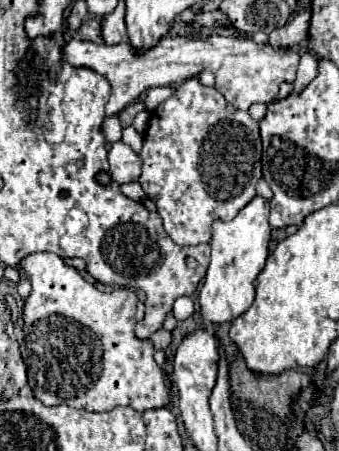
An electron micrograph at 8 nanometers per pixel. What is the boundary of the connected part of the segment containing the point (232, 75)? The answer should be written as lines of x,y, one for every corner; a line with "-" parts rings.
209,34
187,38
161,38
157,46
145,52
135,52
129,42
107,46
85,40
71,40
63,46
65,60
73,66
85,66
105,76
111,84
111,100
105,106
105,116
119,114
129,102
137,100
145,90
169,84
181,84
197,76
201,70
215,74
215,88
239,110
249,110
255,102
269,104
283,82
293,82
299,66
299,52
293,48
273,48
271,44
255,44
253,40
237,40
235,36

